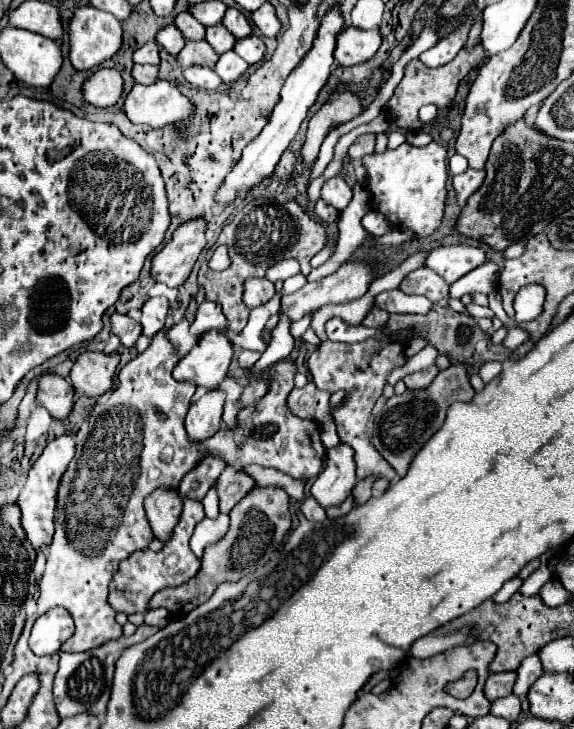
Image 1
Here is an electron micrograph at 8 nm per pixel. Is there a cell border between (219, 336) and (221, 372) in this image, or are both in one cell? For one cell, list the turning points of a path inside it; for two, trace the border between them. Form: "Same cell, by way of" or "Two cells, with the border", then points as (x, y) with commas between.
Same cell, by way of (223, 368)

